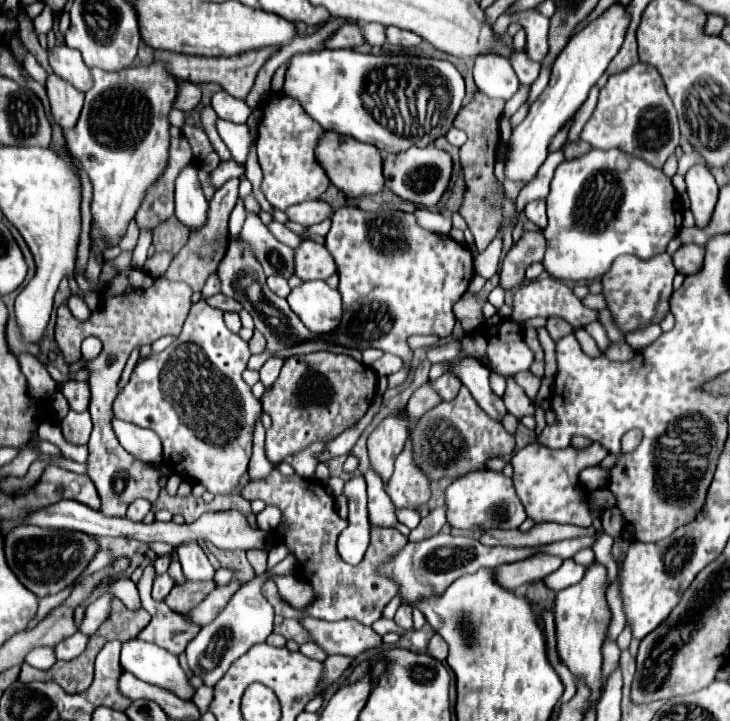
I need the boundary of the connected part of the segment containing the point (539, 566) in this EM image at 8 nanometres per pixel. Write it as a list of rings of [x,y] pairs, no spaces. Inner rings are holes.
[[[534,553],[528,559],[500,565],[496,569],[496,581],[506,589],[518,589],[524,583],[532,583],[544,579],[546,575],[554,573],[562,565],[562,559],[556,555]]]

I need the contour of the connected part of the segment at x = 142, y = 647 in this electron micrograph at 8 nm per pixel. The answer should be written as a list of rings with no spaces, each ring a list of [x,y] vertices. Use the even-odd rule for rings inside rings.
[[[132,639],[122,645],[120,663],[124,671],[136,675],[138,679],[164,687],[178,695],[180,699],[190,701],[196,693],[188,675],[180,667],[180,661],[174,653],[160,649],[158,645]]]

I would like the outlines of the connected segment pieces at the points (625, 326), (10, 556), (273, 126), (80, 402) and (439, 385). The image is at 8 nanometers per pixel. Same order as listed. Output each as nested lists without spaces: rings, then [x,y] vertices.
[[[660,253],[652,259],[638,259],[632,255],[618,257],[610,271],[602,277],[602,295],[606,297],[608,309],[612,311],[616,323],[624,333],[632,333],[638,327],[646,327],[650,323],[660,323],[668,313],[668,301],[672,295],[672,279],[676,275],[676,267],[672,265],[670,253]]]
[[[18,525],[6,533],[4,553],[8,567],[16,573],[18,581],[36,597],[46,597],[72,585],[72,581],[86,569],[96,553],[96,539],[92,535],[76,531]]]
[[[270,93],[260,111],[262,117],[258,125],[256,149],[260,167],[264,171],[262,191],[270,205],[284,211],[290,205],[308,199],[320,199],[320,195],[330,187],[330,179],[316,159],[316,145],[320,143],[324,129],[316,121],[312,121],[308,113],[304,113],[302,105],[296,99],[282,93]]]
[[[70,379],[70,381],[62,383],[62,395],[68,399],[70,409],[74,409],[74,411],[86,411],[88,409],[90,389],[88,389],[86,381]]]
[[[442,375],[438,377],[436,381],[430,381],[430,385],[434,387],[434,391],[442,397],[442,401],[452,401],[456,395],[458,395],[458,389],[460,389],[460,381],[456,377],[450,377],[450,375]]]

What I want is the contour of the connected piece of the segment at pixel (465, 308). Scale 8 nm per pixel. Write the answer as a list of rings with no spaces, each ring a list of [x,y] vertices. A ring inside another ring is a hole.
[[[466,293],[466,295],[454,305],[454,313],[456,313],[456,317],[460,319],[460,323],[462,323],[462,327],[464,327],[466,333],[476,331],[476,329],[484,323],[482,305],[484,305],[484,301],[478,301],[472,293]]]

